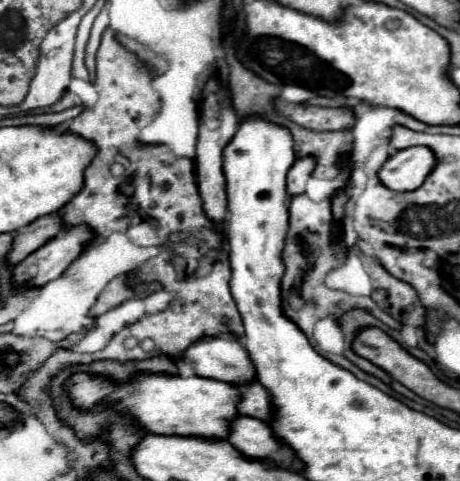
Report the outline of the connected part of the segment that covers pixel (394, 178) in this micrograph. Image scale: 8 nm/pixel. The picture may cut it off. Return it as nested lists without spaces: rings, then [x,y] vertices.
[[[411,146],[397,150],[379,168],[379,180],[391,190],[407,192],[423,184],[427,174],[435,166],[435,156],[425,146]]]

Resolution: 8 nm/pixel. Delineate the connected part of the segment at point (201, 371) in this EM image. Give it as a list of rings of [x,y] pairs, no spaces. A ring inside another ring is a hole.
[[[229,334],[199,338],[181,354],[179,362],[191,366],[201,378],[227,384],[255,378],[255,374],[251,374],[251,362],[247,362],[247,350]]]

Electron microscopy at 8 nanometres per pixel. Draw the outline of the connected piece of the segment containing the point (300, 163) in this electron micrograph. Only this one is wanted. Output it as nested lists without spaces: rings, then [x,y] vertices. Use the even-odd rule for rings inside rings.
[[[301,158],[291,166],[291,170],[287,174],[287,194],[289,194],[289,198],[305,192],[305,182],[311,176],[311,166],[315,166],[313,158]]]

